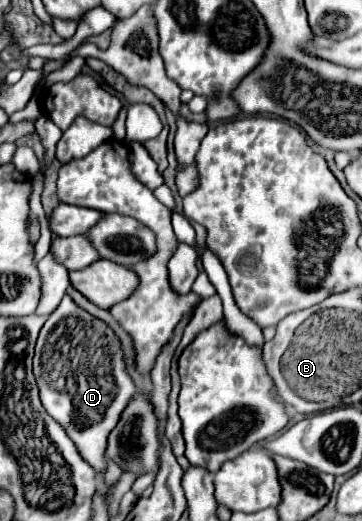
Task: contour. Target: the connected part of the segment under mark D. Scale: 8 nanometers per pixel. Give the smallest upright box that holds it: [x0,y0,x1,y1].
[33,296,135,470]

